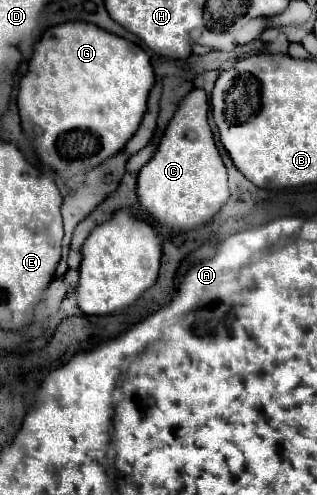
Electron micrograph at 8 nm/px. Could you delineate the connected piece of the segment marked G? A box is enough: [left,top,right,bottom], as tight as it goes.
[18,23,154,191]

